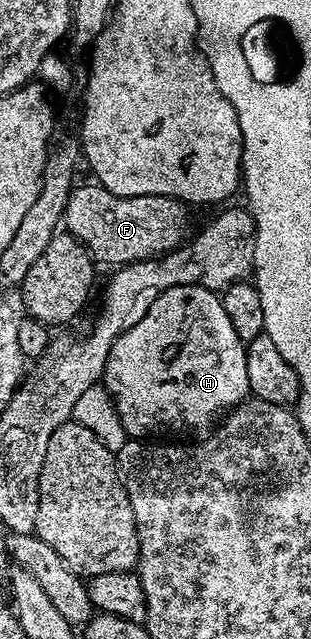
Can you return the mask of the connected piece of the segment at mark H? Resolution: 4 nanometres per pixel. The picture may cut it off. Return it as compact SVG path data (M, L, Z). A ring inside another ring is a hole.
M175 287L160 294L156 303L148 307L148 315L114 340L108 355L104 384L114 398L127 434L134 439L154 435L157 429L170 429L173 425L209 430L235 405L251 396L246 346L240 335L236 335L236 327L232 327L228 311L224 311L221 296L213 289L197 287Z

